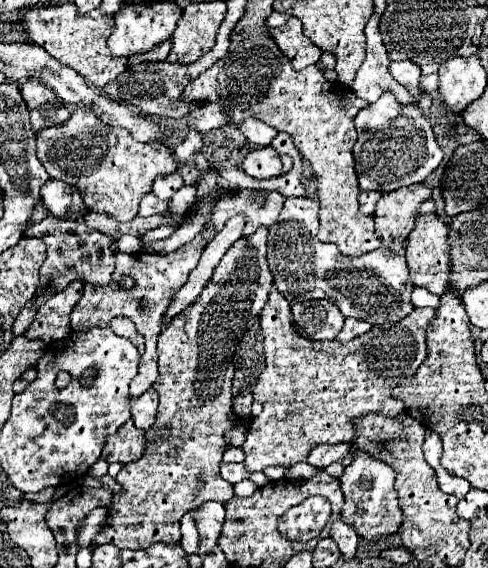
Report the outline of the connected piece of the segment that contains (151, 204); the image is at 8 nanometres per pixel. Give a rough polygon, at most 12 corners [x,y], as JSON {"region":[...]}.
{"region":[[148,193],[140,201],[140,215],[164,213],[170,201],[162,203]]}

